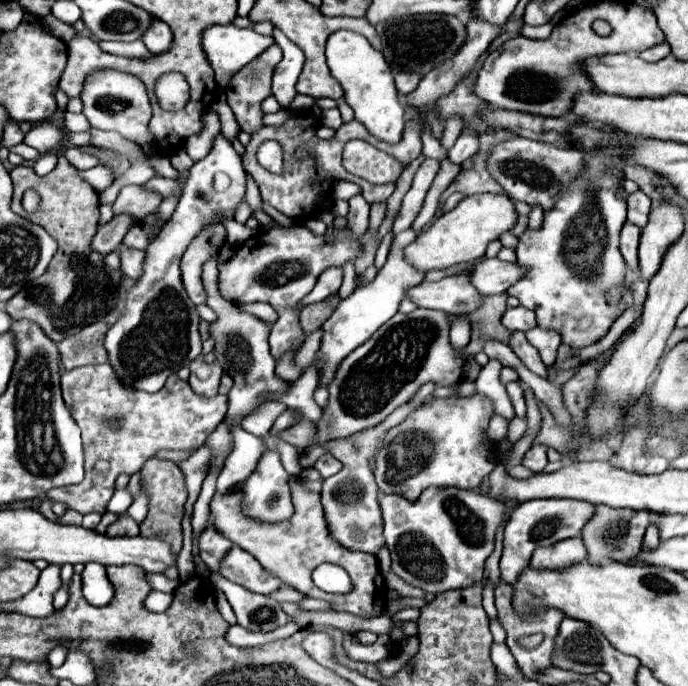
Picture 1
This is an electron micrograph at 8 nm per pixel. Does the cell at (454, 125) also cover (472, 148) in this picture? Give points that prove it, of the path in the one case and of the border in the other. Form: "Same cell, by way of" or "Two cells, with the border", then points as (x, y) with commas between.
Two cells, with the border (449, 151), (452, 149), (452, 146), (454, 146), (456, 140), (458, 140), (458, 136), (462, 134), (462, 130), (464, 130), (465, 127)

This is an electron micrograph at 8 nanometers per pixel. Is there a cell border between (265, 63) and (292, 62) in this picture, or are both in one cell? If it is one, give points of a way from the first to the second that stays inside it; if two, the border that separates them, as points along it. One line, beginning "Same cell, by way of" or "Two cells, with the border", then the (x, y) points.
Two cells, with the border (271, 95), (273, 73), (283, 58), (282, 49), (275, 43)

